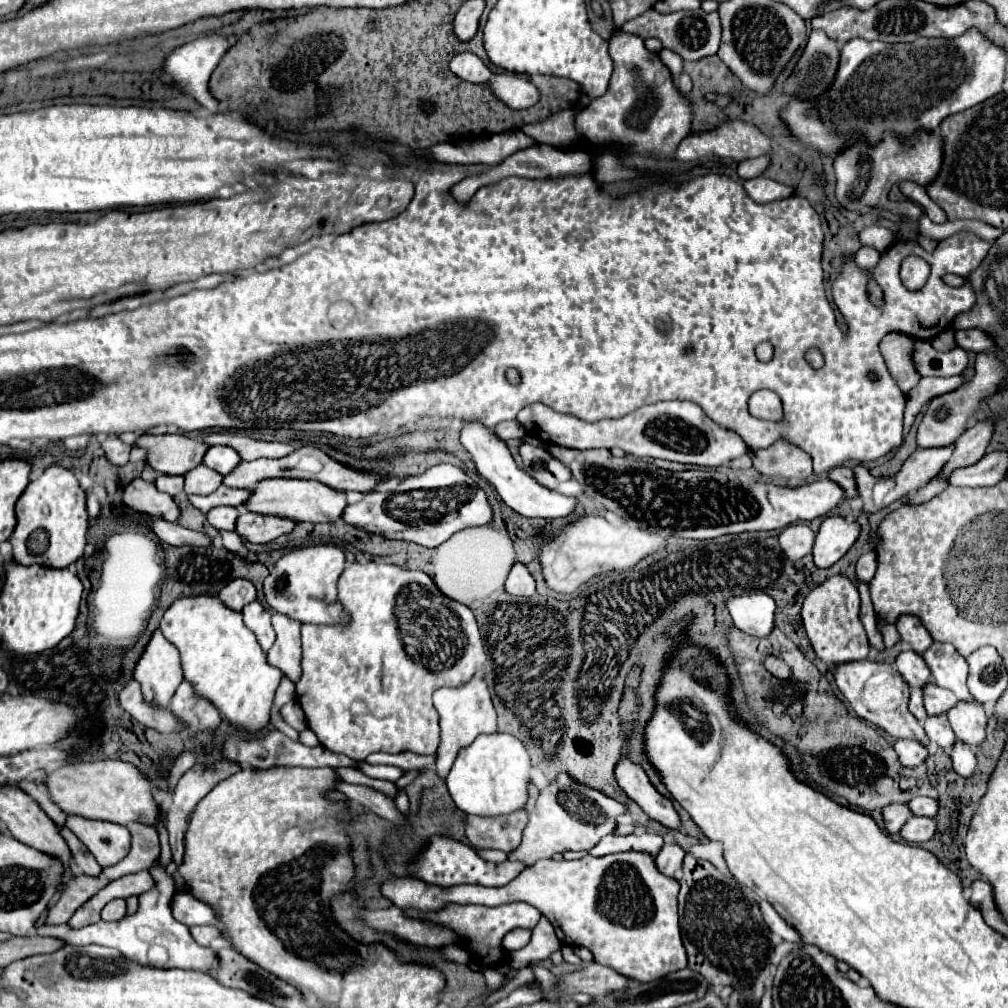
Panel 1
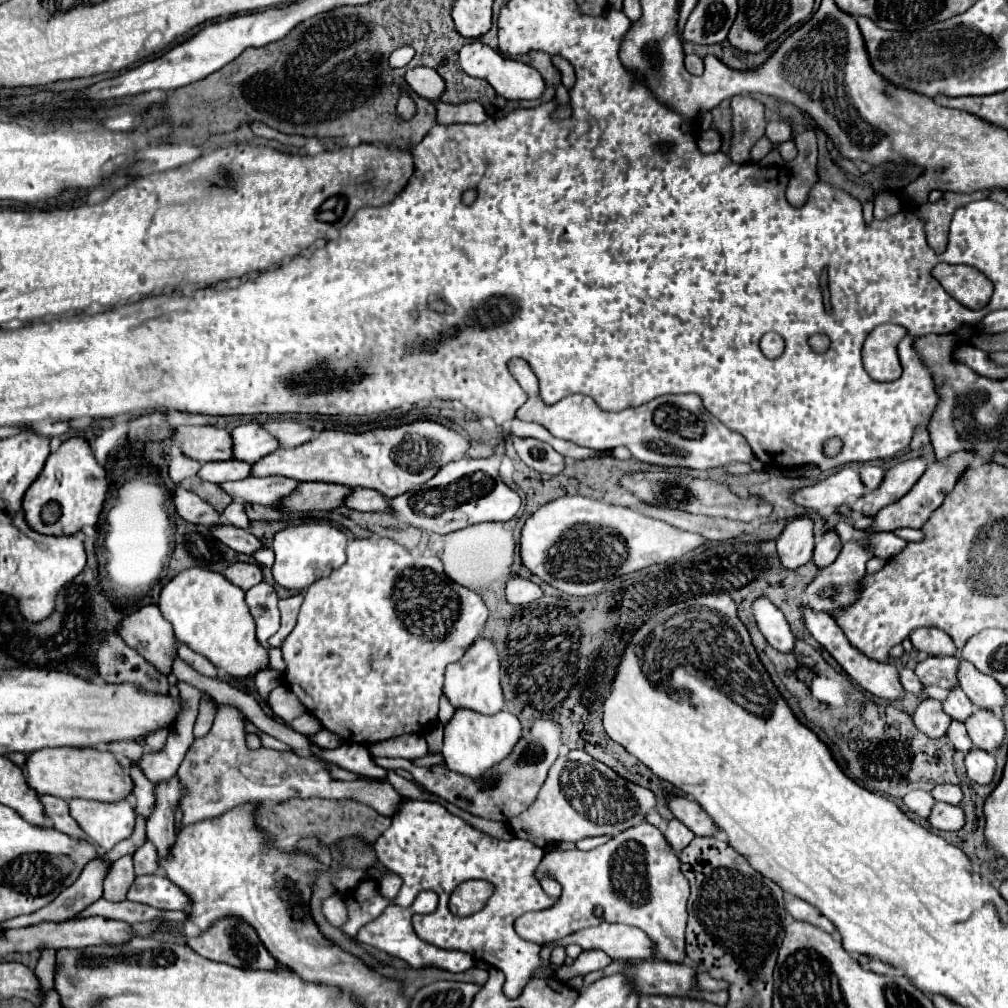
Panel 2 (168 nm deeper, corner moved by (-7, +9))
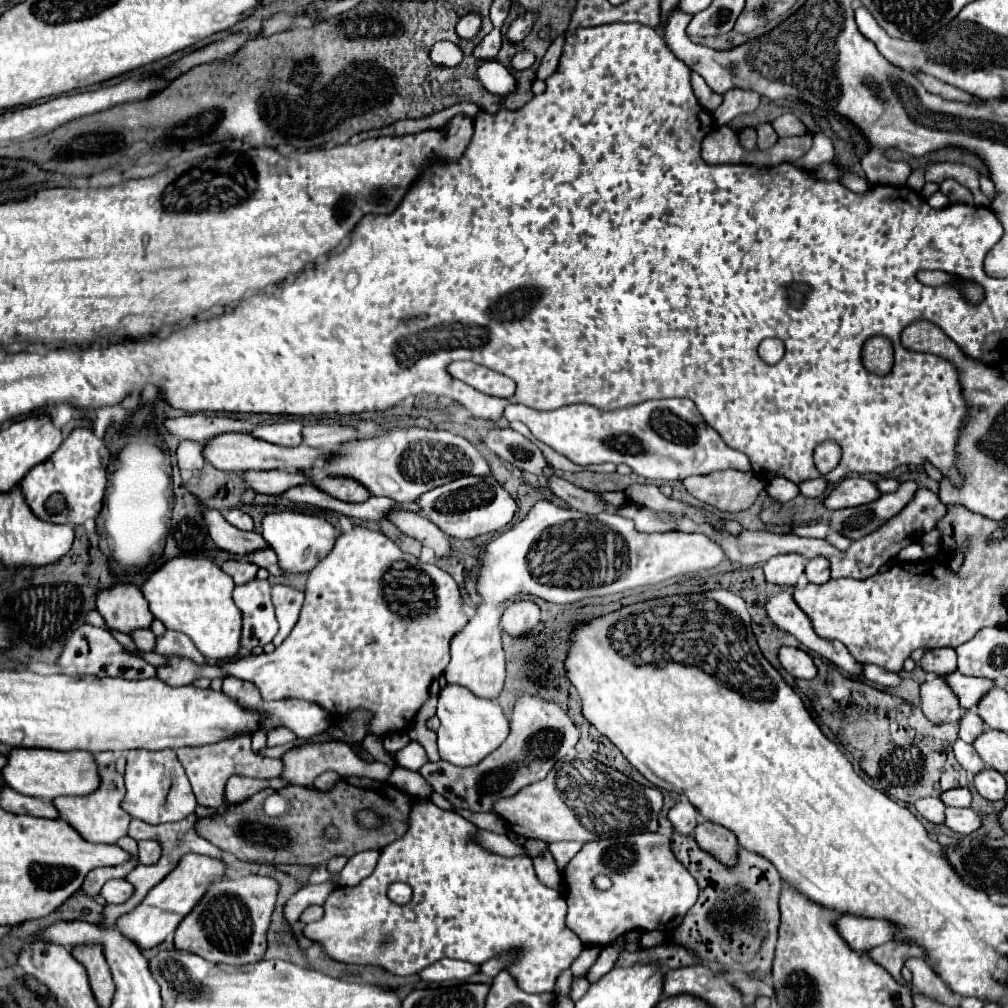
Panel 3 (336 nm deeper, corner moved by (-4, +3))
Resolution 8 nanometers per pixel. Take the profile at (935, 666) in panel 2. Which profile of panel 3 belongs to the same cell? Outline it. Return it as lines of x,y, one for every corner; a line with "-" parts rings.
959,671
949,673
943,679
949,683
953,693
959,697
963,709
973,709
981,701
983,693
987,693
989,687
995,685
993,681
983,681
979,677
967,677
967,675
961,675

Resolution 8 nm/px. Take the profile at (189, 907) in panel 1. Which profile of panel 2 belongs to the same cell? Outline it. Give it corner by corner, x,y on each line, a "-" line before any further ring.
158,873
136,877
128,891
128,899
136,903
146,903
156,909
184,911
190,907
190,897
176,883

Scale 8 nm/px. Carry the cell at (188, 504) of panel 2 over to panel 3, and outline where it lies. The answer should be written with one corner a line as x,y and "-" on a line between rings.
205,509
203,517
209,527
211,539
215,541
215,545
219,549
223,549
227,553
245,557
249,553
255,553
255,551
267,547
267,543
263,541
263,537
259,533
255,533
255,531
247,533
247,531
233,527
231,523
225,521
225,517
217,509

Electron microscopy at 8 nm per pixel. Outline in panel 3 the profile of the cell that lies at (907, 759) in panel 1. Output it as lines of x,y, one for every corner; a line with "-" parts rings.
935,677
921,685
921,711
931,723
949,723
959,721
963,715
959,699
951,693
951,687
943,681
943,677

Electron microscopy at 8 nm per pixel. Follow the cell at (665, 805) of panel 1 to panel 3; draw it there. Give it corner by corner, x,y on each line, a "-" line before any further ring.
711,821
699,823
695,827
695,841
699,843
699,847
703,851
711,853
723,865
727,865
727,867
737,865
739,843
737,843
737,837
729,829
719,827

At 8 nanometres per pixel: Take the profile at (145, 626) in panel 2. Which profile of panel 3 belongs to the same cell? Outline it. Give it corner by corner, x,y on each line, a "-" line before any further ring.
117,583
111,585
111,589
99,589
97,611
111,629
127,635
133,629
149,627
153,621
143,593
131,583

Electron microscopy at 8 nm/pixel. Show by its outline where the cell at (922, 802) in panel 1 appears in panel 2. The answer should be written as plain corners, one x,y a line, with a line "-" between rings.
938,785
932,789
936,801
946,801
950,805
958,805
962,799
962,791
958,785

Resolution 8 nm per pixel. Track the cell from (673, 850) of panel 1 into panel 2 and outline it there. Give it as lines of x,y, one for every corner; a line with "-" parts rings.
672,819
668,823
664,837
666,837
666,841
670,841
670,847
674,849
674,853
678,853
678,851
682,851
682,847
686,847
686,843
690,843
694,839
694,833
686,825
682,825
678,819

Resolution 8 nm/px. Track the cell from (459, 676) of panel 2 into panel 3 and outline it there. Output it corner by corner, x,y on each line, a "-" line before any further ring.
539,501
531,507
527,517
517,525
503,531
499,537
491,539
481,555
477,565
477,593
481,601
477,603
475,615
469,619
465,629
461,629
451,639
451,661
445,669
447,683
465,685
475,695
485,699
497,699
503,681
505,681
505,655
501,647
501,615
503,609
517,599
517,595
527,593
551,603
573,603
585,597
603,597
621,593
627,589
643,587
643,585
657,585
677,575
689,575
705,569
717,567
725,559
723,549
717,541
701,533
639,533
633,527
633,521
599,513
599,515
585,515
575,509
563,509
549,501

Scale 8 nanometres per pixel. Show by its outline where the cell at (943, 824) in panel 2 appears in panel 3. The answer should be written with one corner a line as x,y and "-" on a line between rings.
947,807
947,819
945,825
949,829
953,829
955,833
975,833
981,827
981,817
975,809
967,807
967,809
959,809
959,807

